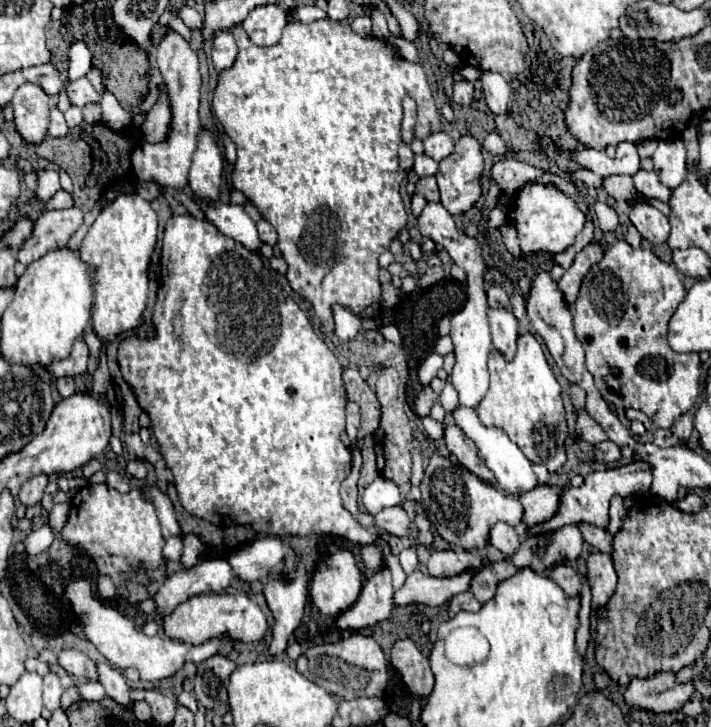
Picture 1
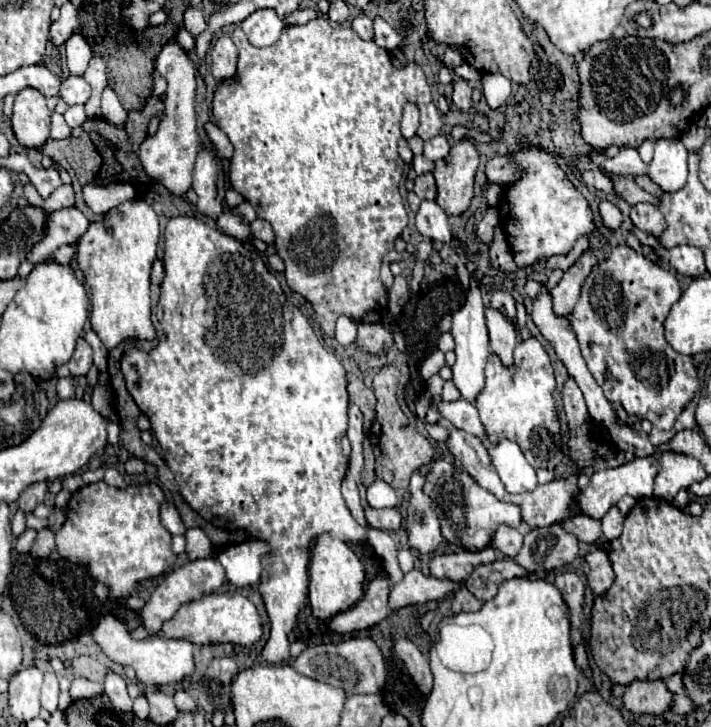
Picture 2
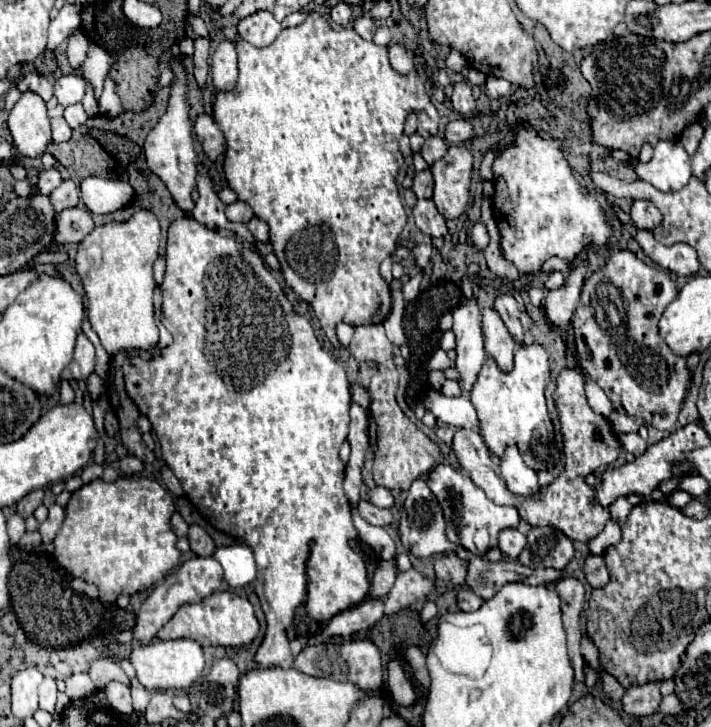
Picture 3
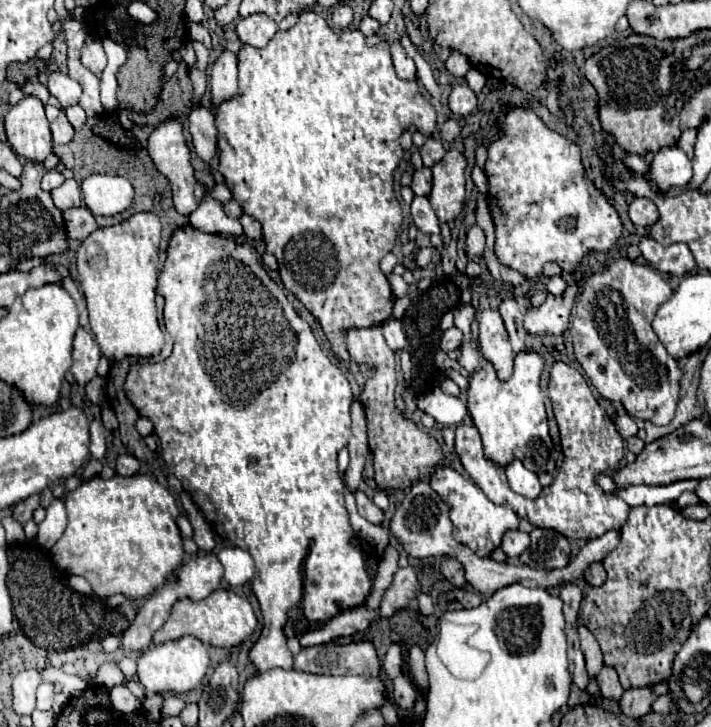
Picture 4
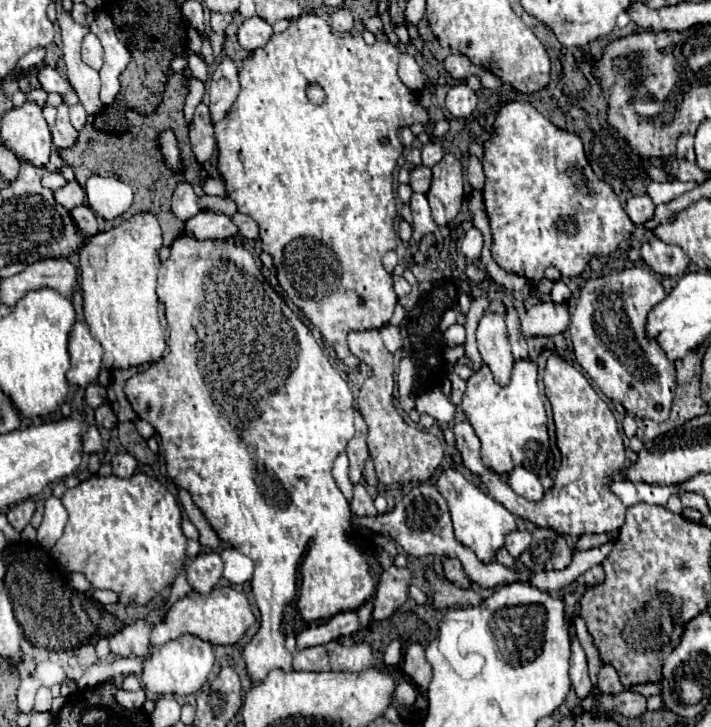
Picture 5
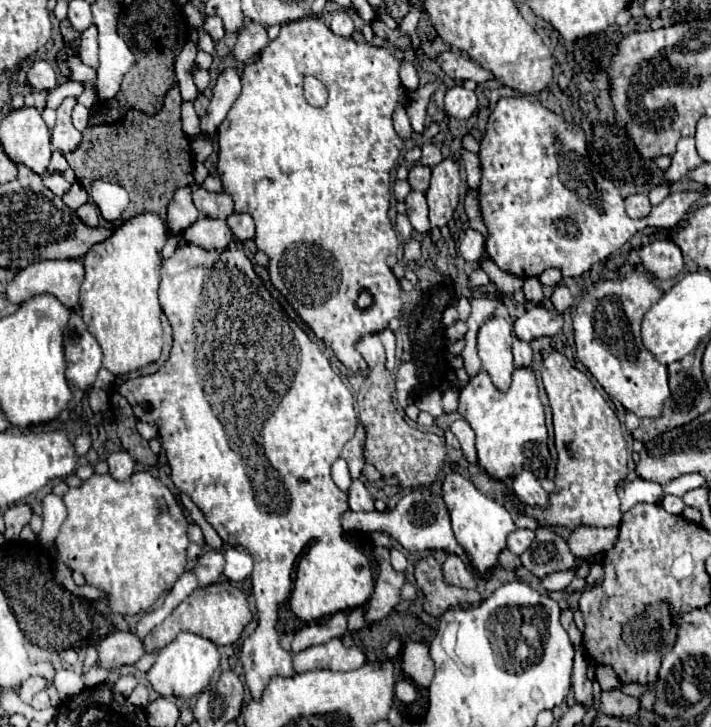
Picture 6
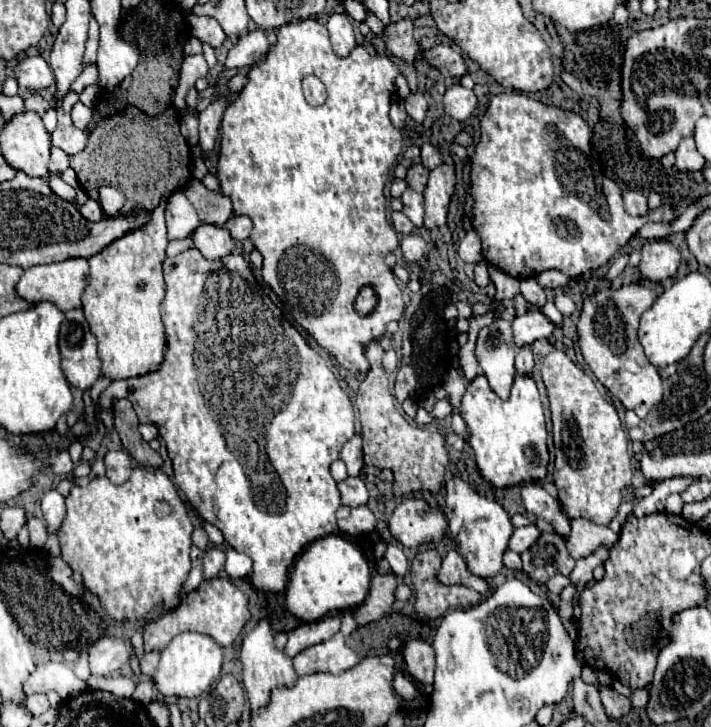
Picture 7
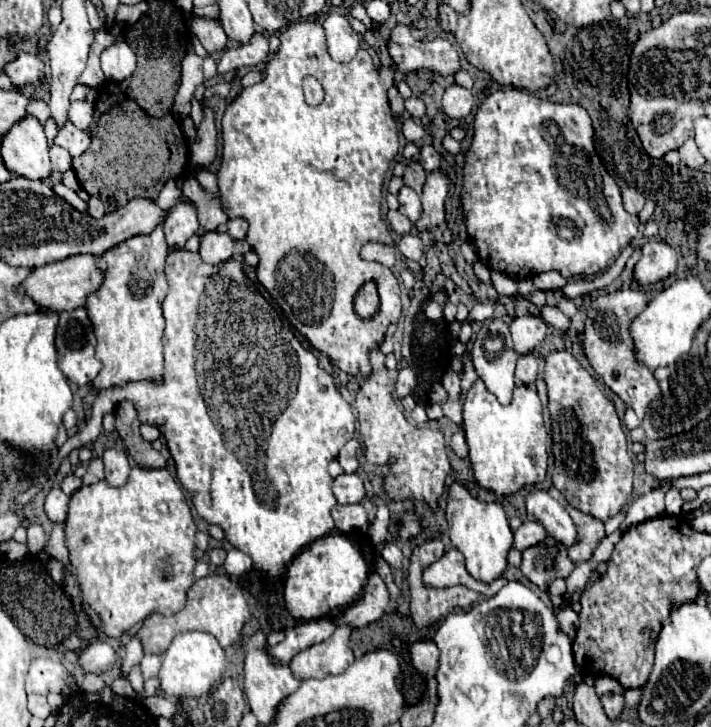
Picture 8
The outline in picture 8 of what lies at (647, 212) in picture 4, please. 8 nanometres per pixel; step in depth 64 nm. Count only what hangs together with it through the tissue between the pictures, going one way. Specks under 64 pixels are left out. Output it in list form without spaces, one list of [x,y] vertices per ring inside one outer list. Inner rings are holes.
[[[626,188],[626,190],[622,192],[622,198],[624,198],[624,208],[626,208],[630,214],[640,214],[640,210],[642,210],[644,204],[646,204],[646,198],[644,198],[638,190],[634,190],[634,188]]]

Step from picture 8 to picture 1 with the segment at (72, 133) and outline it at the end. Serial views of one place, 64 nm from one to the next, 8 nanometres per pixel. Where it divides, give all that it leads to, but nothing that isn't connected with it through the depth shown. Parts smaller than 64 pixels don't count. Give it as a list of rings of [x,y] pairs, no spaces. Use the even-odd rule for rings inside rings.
[[[58,108],[50,110],[50,128],[48,128],[48,134],[50,136],[66,136],[66,132],[68,132],[68,126],[66,126],[64,114]]]

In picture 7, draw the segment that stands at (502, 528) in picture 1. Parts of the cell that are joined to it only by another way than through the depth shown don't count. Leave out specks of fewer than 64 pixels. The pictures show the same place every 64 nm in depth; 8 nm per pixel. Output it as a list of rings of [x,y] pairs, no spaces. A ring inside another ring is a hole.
[[[522,526],[522,528],[516,528],[514,534],[510,536],[510,542],[508,542],[508,548],[522,554],[524,550],[528,550],[540,536],[540,530],[536,526]]]

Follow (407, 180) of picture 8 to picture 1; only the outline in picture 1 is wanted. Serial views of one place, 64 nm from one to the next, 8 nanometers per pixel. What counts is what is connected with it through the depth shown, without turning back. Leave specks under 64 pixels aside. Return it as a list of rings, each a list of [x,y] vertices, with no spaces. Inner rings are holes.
[[[434,176],[420,178],[420,180],[416,182],[416,194],[424,196],[428,202],[440,202],[440,194],[438,194],[438,186],[436,186],[436,178],[434,178]]]

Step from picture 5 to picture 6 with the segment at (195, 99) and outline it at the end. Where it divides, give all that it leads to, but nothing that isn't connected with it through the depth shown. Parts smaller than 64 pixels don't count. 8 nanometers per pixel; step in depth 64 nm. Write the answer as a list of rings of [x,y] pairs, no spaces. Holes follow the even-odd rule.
[[[184,102],[182,104],[182,126],[184,126],[184,134],[188,138],[196,136],[200,132],[200,120],[194,112],[194,104],[192,102]]]

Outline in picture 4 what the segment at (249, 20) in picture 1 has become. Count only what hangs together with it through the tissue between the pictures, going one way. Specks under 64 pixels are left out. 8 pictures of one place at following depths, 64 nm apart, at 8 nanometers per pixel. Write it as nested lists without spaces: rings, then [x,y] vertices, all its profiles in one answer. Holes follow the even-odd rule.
[[[252,14],[238,22],[236,32],[244,44],[264,48],[278,32],[278,24],[266,14]]]

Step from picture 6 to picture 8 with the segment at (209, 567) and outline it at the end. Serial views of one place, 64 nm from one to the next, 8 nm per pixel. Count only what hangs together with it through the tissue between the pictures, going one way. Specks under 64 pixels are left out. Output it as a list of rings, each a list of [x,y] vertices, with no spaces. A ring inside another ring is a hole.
[[[214,548],[208,552],[208,566],[210,566],[210,572],[216,572],[218,566],[224,564],[224,558],[226,558],[226,552],[222,548]]]

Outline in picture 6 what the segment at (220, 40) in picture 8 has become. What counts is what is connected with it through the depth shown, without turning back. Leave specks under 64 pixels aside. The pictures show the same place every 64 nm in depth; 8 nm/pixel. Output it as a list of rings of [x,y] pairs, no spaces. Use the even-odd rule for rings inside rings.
[[[208,16],[204,20],[204,30],[214,38],[214,40],[220,40],[224,36],[224,24],[218,16]]]

